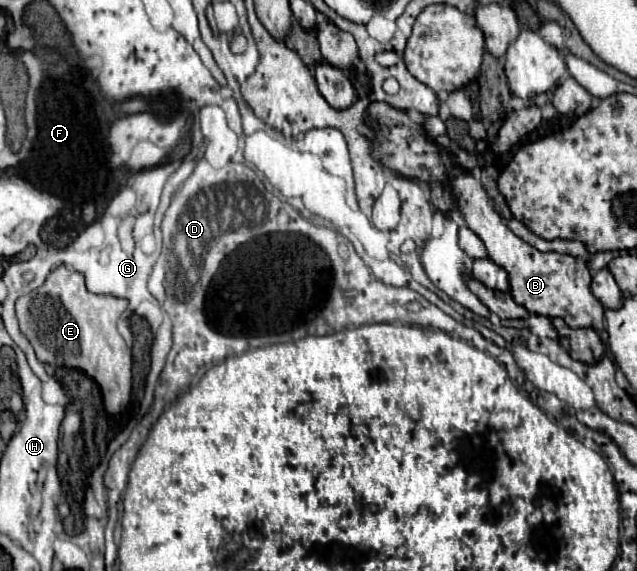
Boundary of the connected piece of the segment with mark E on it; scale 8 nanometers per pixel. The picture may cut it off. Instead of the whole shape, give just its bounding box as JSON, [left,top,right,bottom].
[20,265,132,415]

